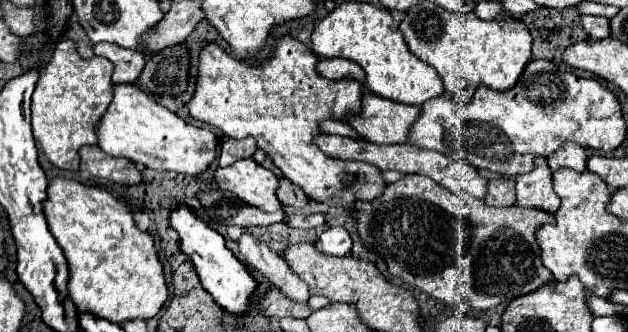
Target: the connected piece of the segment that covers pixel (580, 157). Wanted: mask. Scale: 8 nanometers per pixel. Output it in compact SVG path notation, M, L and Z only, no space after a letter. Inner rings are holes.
M567 142L561 150L551 154L547 160L549 160L549 168L553 172L561 170L561 168L571 168L575 172L583 172L583 170L587 170L589 156L587 156L587 150L581 148L579 144Z

